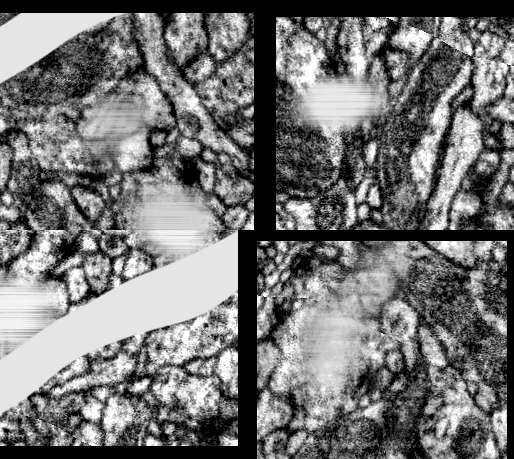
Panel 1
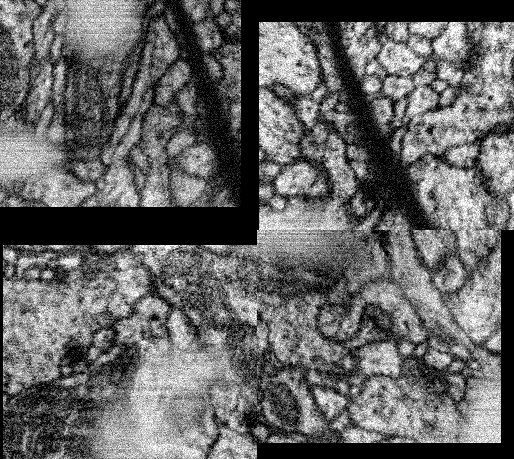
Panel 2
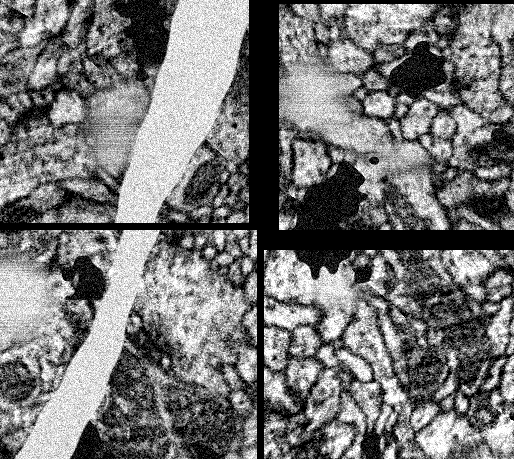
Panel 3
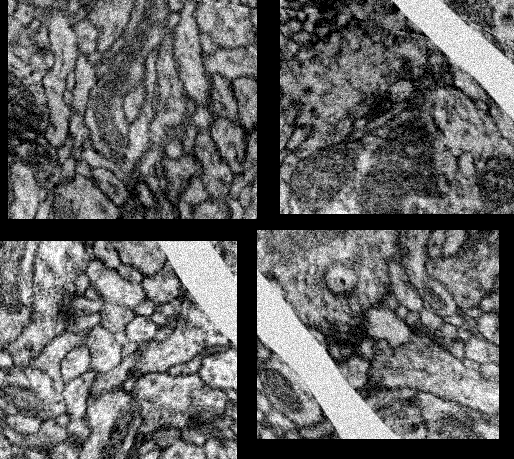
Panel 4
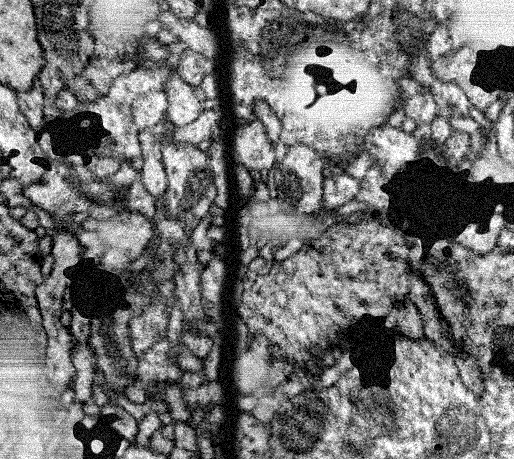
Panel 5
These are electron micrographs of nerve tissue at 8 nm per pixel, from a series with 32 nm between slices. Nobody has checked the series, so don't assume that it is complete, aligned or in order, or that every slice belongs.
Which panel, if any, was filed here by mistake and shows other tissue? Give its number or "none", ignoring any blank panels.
none

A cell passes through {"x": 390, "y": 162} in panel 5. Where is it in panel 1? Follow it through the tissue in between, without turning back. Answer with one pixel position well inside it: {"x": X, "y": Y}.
{"x": 132, "y": 152}

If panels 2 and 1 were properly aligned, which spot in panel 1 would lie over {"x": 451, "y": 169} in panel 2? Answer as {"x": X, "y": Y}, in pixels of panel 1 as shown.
{"x": 190, "y": 377}

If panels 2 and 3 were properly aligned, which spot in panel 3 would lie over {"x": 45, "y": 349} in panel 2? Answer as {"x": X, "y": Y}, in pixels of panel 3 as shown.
{"x": 183, "y": 333}

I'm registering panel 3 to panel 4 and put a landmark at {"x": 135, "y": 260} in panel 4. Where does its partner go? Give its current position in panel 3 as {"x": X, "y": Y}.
{"x": 384, "y": 39}

